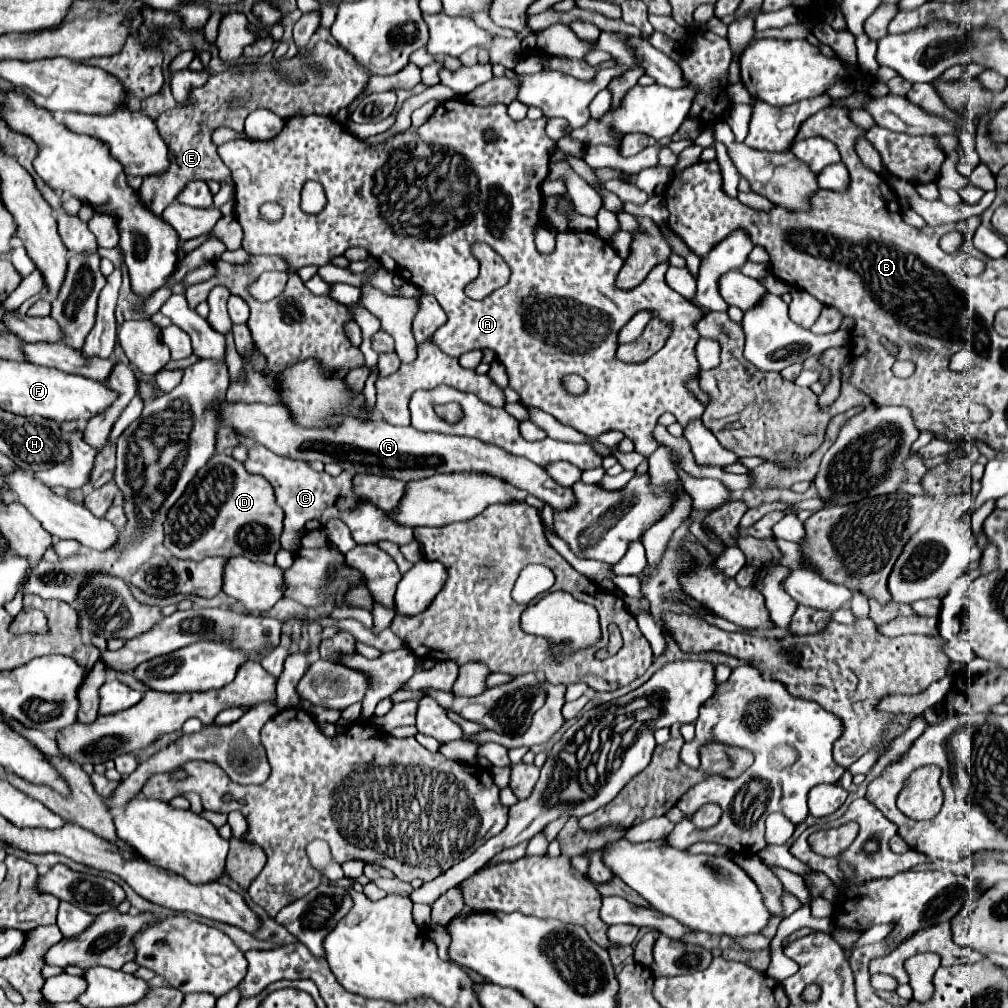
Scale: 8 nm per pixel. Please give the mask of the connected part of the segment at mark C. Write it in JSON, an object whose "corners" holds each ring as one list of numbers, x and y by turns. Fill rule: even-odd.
{"corners":[[255,444,249,450,249,460,245,462,245,468,251,474,261,474,275,490,277,504,285,512,285,528,281,534,281,546,289,552,295,552,299,548,299,540,305,532,321,528,329,518,341,518,357,544,377,544,381,540,391,540,401,546,414,540,413,529,397,526,385,512,381,512,375,504,361,500,353,492,351,474,343,472,337,478,329,476,327,472,315,472,309,462,299,462,293,458,283,458,273,452,269,452,265,446]]}

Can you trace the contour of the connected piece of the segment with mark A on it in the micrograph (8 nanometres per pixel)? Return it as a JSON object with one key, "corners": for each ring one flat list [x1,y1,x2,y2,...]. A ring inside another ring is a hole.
{"corners":[[453,98,439,104,431,118,417,130,411,126,409,130,375,146,369,146,353,136,331,116,293,116,273,140,233,140,219,146,219,156,231,170,235,184,235,214,245,232,243,248,249,254,285,256,295,270,307,264,325,266,351,246,367,248,369,254,387,270,391,258,403,280,419,286,423,294,433,294,445,310,447,324,433,334,433,342,445,354,459,358,473,348,495,350,499,362,507,368,509,386,521,396,525,406,539,408,555,416,561,424,571,426,591,438,607,430,623,430,623,434,633,440,635,450,649,458,659,446,659,442,651,438,651,432,663,412,675,414,677,422,685,426,689,420,701,418,705,410,705,406,685,388,685,382,699,372,699,362,695,356,695,344,699,340,695,324,699,320,699,310,667,286,667,262,655,266,641,286,633,290,619,290,615,286,615,278,623,266,623,260,593,232,567,230,557,236,557,248,553,254,541,254,535,250,533,228,543,222,539,187,547,178,549,156,555,146,555,142,545,136,543,126,545,118,530,120,526,117,521,122,513,122,507,114,507,106,503,104,481,108],[487,128,497,132,497,142,485,142,483,134],[307,180,319,182,327,196,325,208,315,216,299,210,299,194],[267,200,279,202,285,208,283,218,275,224,267,224,255,216,259,206],[475,242,489,244,511,268,509,284,495,290,481,302,467,298,463,292,463,288,479,274,479,260,471,252],[641,310,647,310,653,318,667,322,671,326,671,334,665,346,651,356,651,360,639,364,619,362,615,356,617,334],[565,374,579,374,585,378,589,384,587,392,583,396,569,396,561,388,561,378]]}

